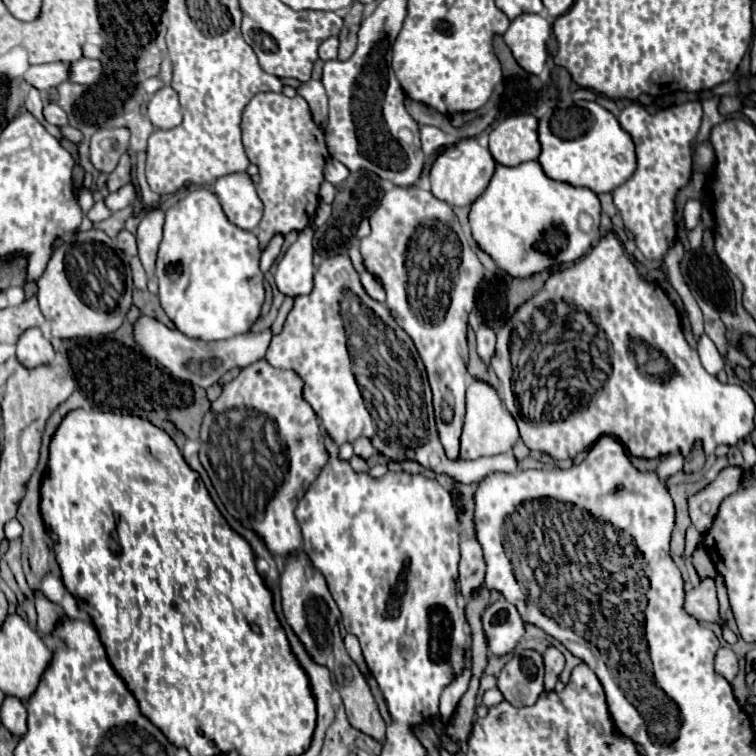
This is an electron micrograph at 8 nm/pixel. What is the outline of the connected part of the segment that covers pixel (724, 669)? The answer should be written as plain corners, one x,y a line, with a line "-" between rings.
724,646
724,648
720,648
720,650
716,652
714,668
716,668
716,672
718,672
722,678
726,678
728,682
732,682
734,676
738,674
738,656
736,656
728,646

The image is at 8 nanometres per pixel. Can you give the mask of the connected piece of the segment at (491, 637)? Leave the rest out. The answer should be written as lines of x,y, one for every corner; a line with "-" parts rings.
496,600
482,614
484,632
488,638
488,648
492,654
502,656
514,650
518,640
524,636
524,620
516,606
506,600

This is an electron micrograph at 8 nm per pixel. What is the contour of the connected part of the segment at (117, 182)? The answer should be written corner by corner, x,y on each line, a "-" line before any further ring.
124,154
118,162
118,166
110,172
108,176
108,190
110,192
116,192
118,188
126,186
130,182
130,170
132,170
132,164
130,164
130,156

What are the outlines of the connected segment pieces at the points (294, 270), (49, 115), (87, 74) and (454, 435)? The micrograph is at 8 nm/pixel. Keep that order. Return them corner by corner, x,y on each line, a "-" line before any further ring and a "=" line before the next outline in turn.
304,228
298,234
298,240
284,252
282,260
276,266
274,280
278,290
284,296
300,296
312,292
312,254
314,254
314,236
312,228
=
50,102
50,104
44,106
44,118
46,118
46,122
50,122
50,124
54,124
54,126
64,126
64,124
68,124
66,112
64,112
58,104
54,104
54,102
=
80,58
68,66
68,82
74,84
82,84
82,86
96,84
100,76
102,76
102,64
98,60
=
458,400
454,404
454,420
452,422
442,422
440,416
436,414
436,430
438,430
440,442
444,444
444,452
446,452
448,460
458,460
462,422
464,422
464,410

